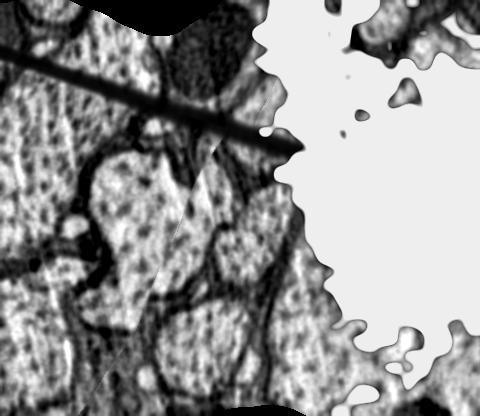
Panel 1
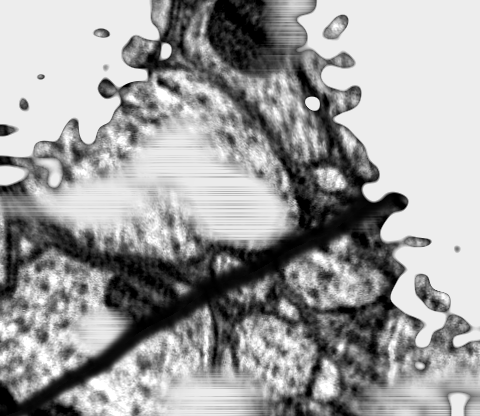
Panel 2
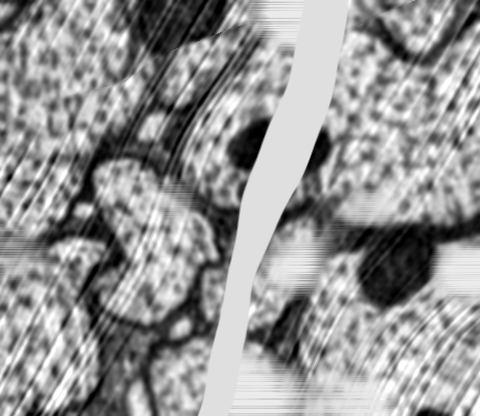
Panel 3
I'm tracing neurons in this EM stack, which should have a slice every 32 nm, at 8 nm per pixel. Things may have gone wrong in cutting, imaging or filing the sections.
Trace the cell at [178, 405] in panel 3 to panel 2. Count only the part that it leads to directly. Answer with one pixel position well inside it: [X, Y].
[271, 358]

